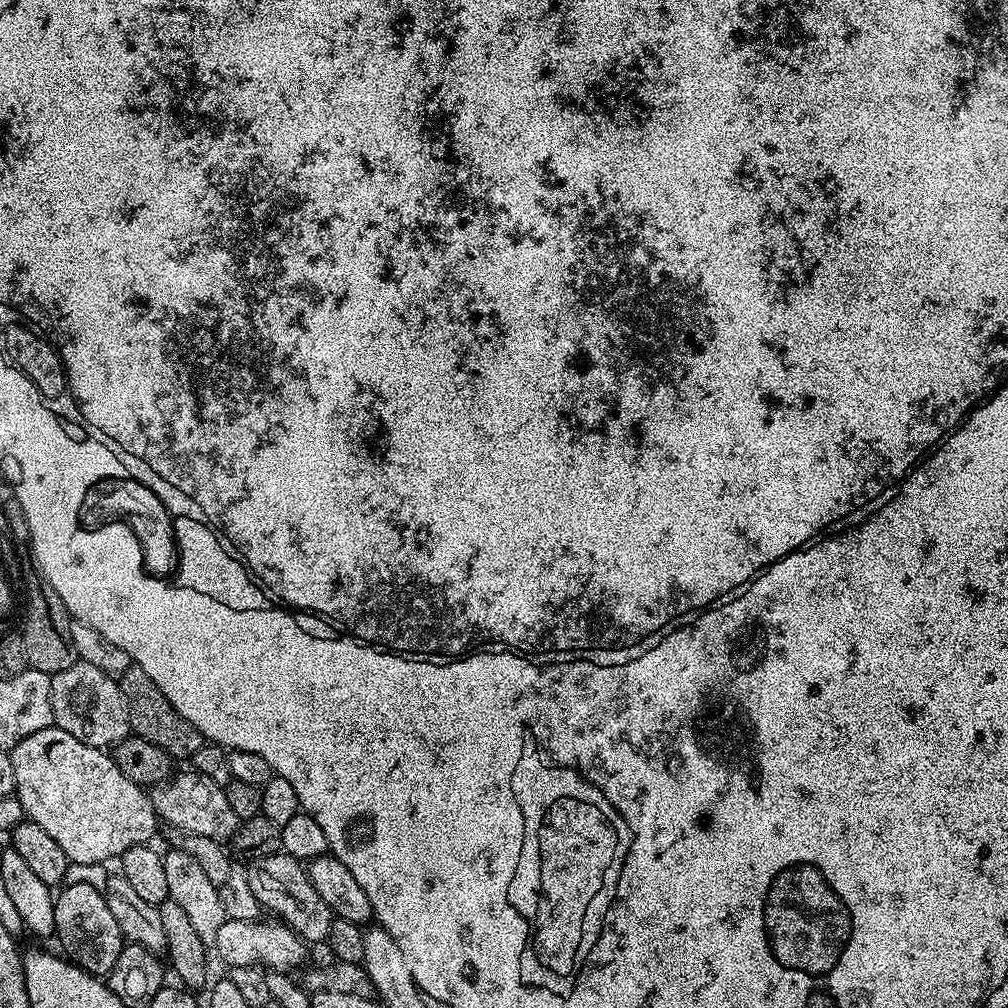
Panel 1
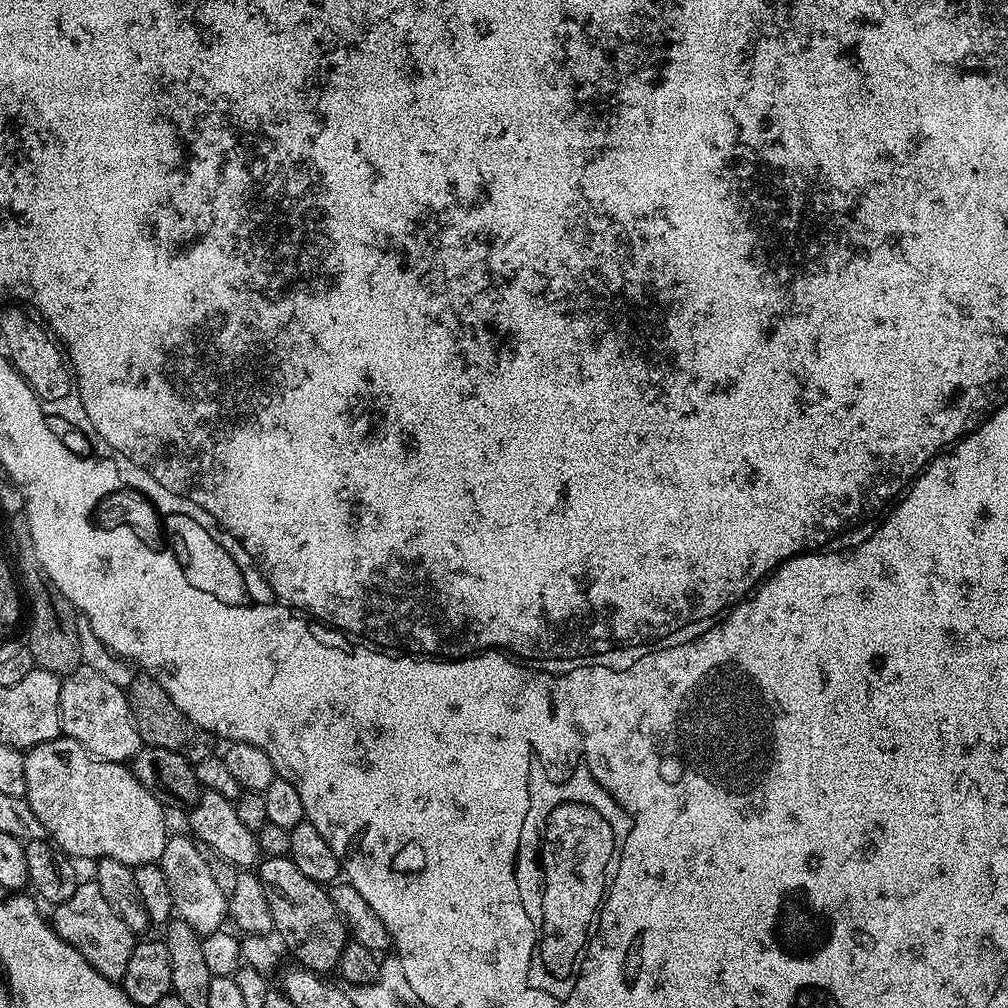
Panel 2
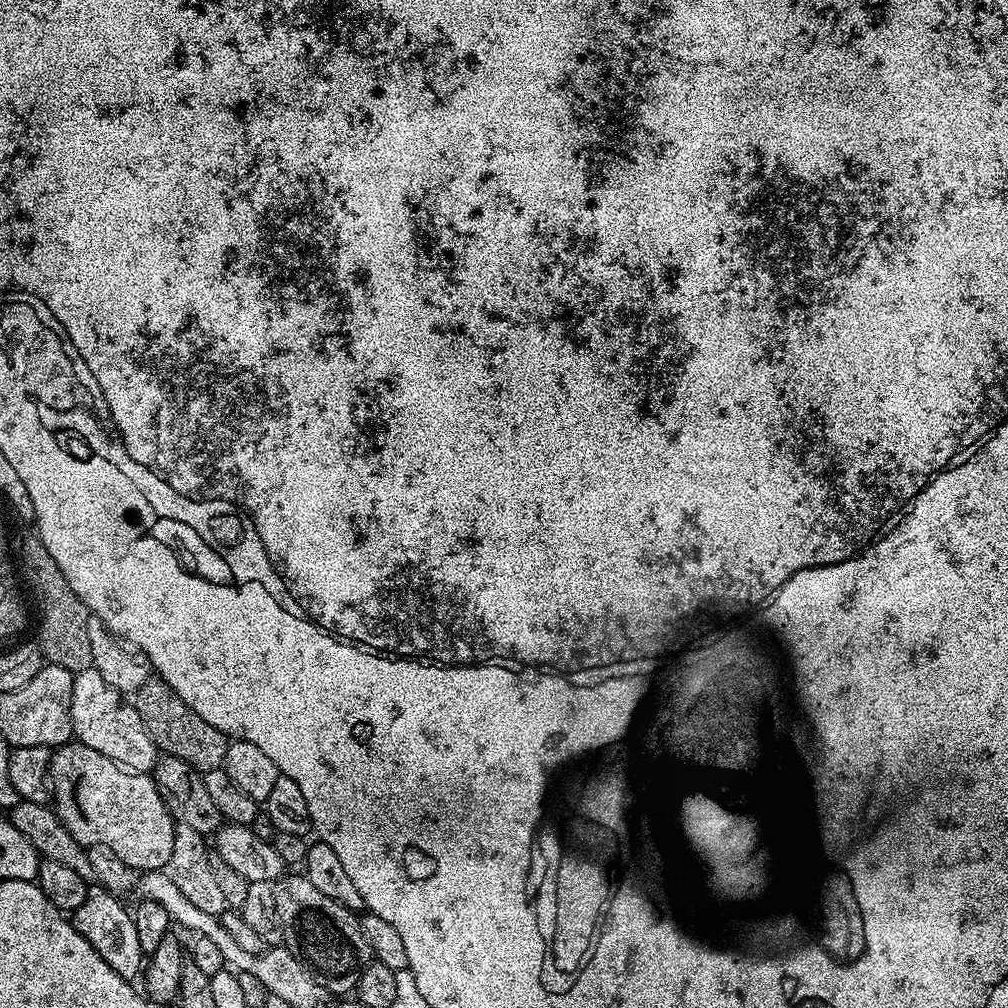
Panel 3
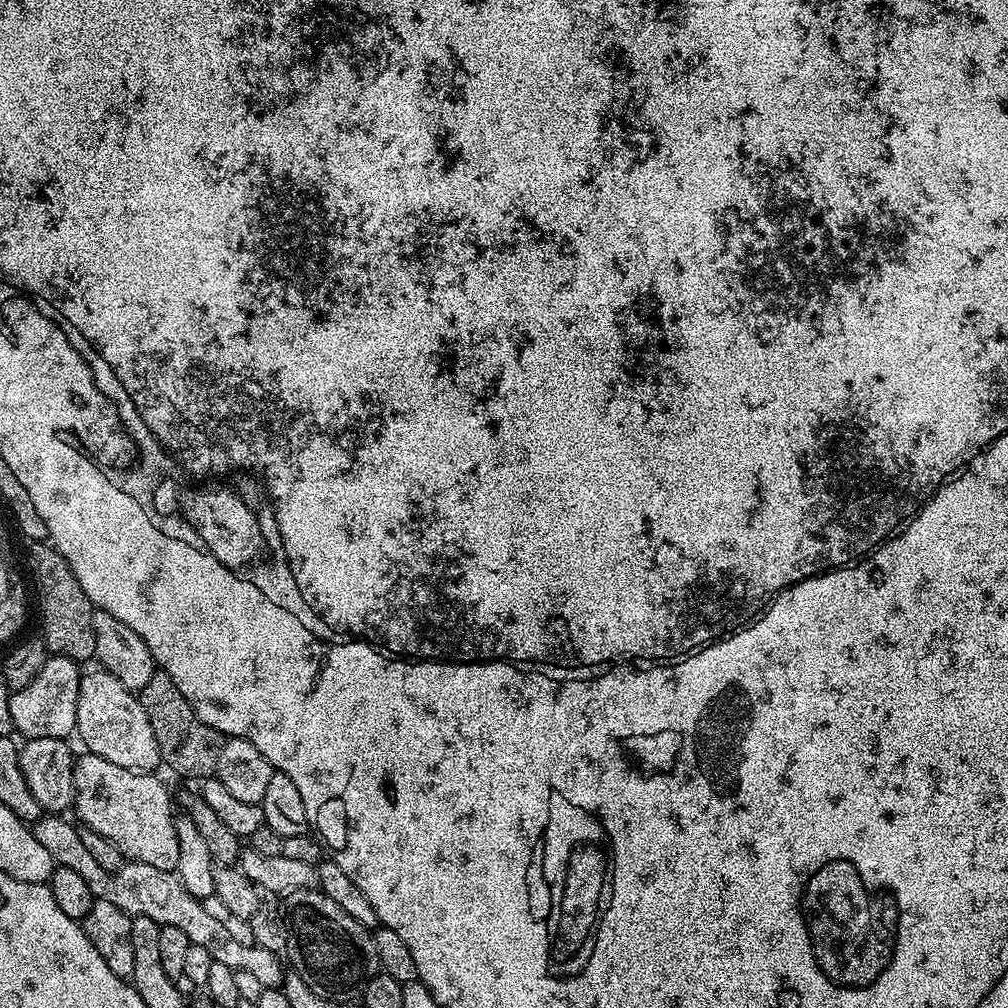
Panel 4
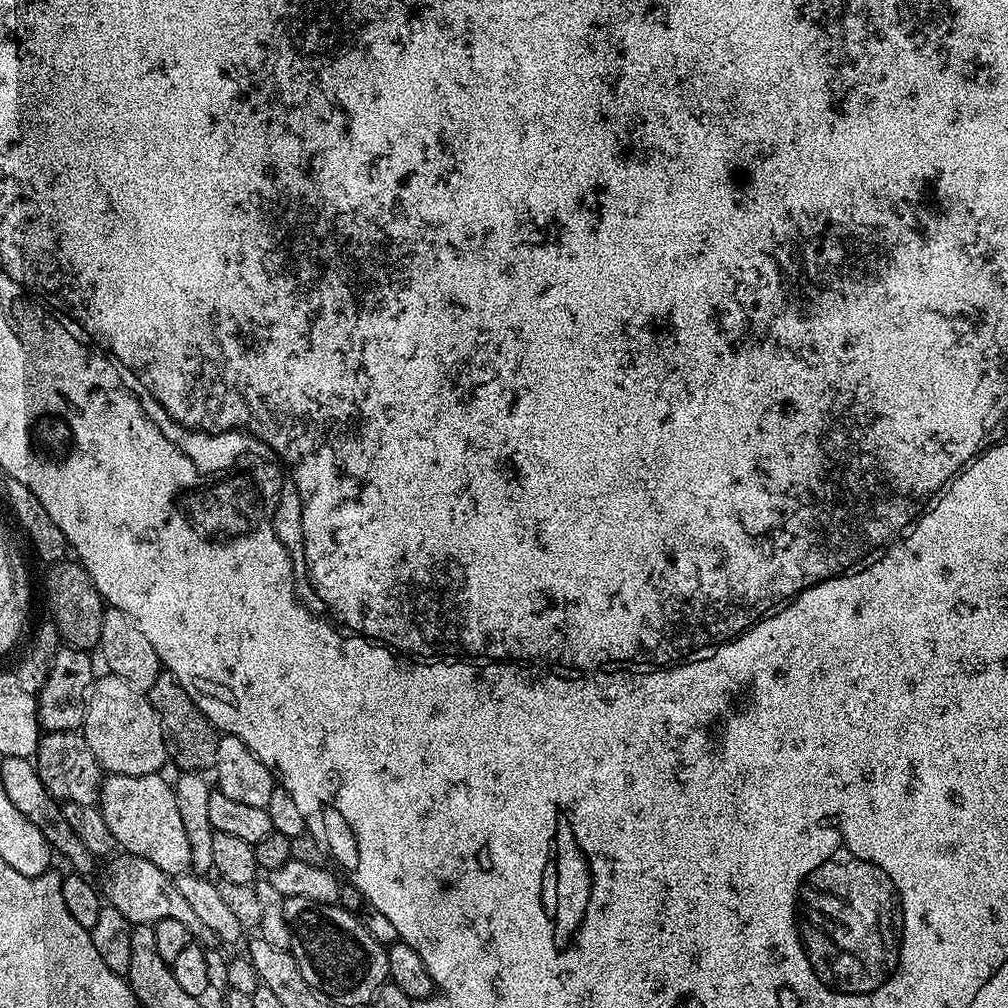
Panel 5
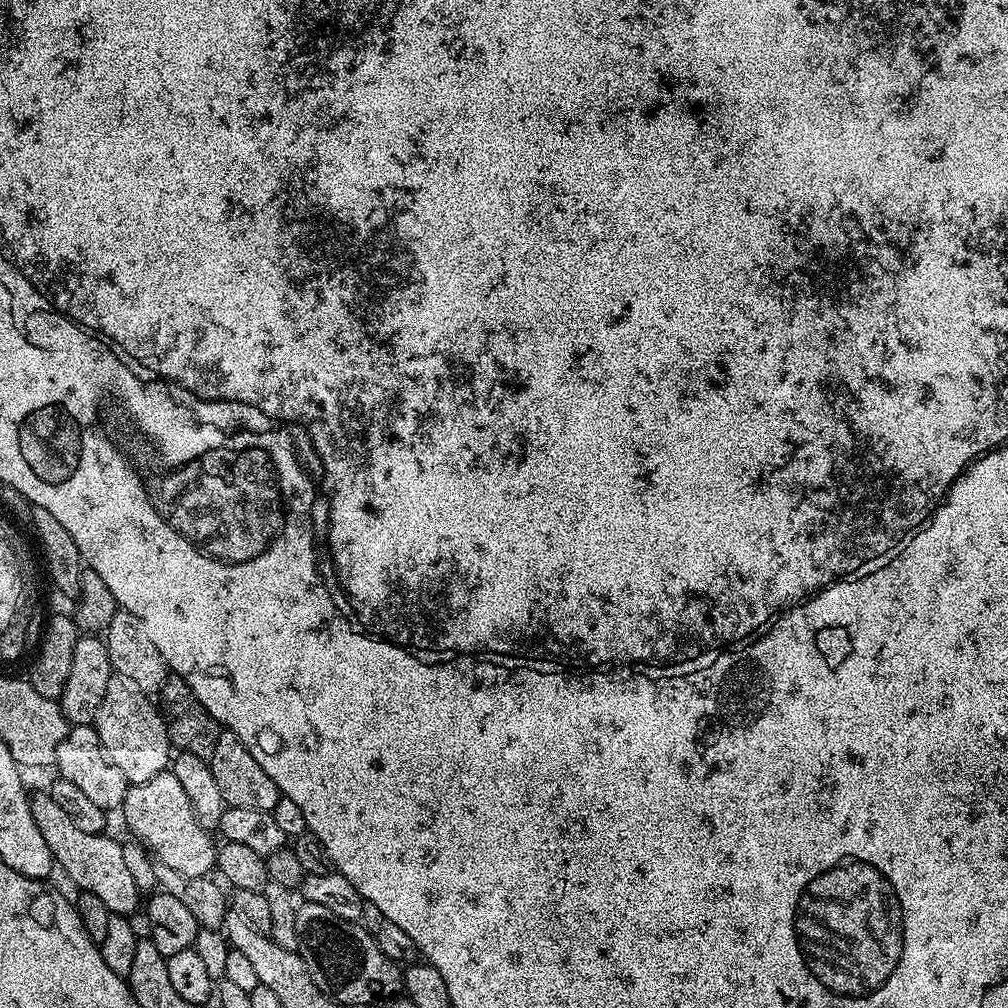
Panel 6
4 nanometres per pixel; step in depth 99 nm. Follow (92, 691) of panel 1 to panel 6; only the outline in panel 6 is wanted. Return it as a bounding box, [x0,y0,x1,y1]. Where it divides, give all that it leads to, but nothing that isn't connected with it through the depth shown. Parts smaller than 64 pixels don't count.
[94,674,170,784]

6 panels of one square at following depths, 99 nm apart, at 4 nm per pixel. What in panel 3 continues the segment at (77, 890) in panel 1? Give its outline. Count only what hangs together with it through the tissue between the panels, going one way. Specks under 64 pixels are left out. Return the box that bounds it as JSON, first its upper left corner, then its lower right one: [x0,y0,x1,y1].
[72,885,144,981]

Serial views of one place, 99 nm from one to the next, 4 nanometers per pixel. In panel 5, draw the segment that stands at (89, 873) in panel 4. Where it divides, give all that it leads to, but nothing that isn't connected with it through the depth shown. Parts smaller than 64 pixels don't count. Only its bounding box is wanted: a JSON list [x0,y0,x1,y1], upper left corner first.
[102,854,213,941]

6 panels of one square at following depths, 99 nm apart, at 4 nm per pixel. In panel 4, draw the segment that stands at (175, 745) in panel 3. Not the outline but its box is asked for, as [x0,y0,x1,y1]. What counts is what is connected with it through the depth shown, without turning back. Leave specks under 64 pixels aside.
[138,670,226,782]

